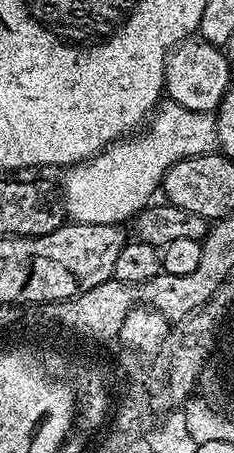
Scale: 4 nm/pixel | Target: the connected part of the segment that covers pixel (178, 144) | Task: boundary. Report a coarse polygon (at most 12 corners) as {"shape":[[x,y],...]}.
{"shape":[[172,101],[64,172],[74,223],[124,224],[178,159],[216,147],[210,112]]}

